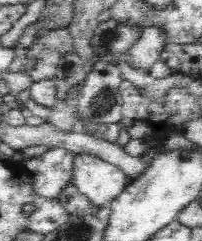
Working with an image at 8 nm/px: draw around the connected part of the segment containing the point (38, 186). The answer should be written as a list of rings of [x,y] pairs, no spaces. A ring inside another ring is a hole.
[[[57,146],[27,161],[24,166],[33,176],[35,192],[48,199],[58,197],[73,181],[75,155],[73,151]]]

